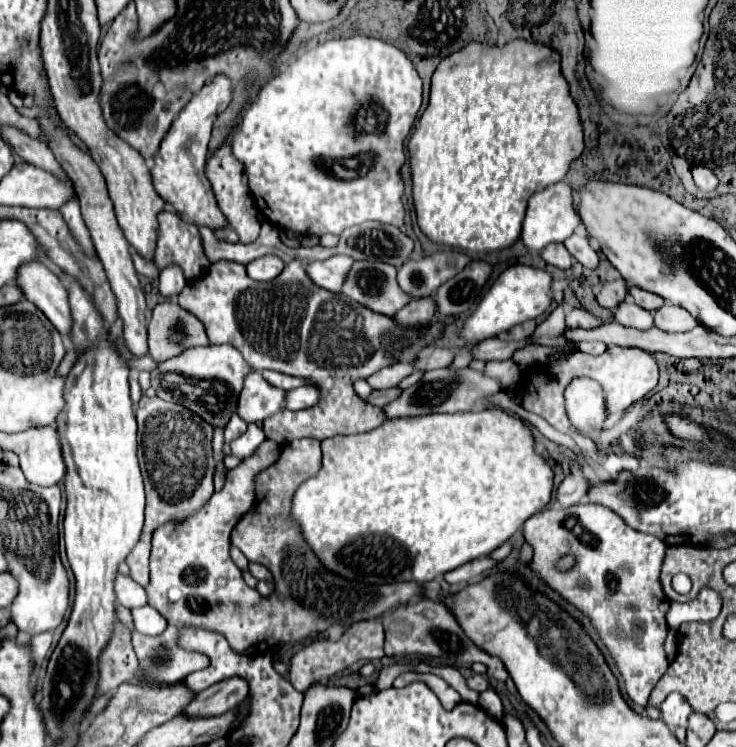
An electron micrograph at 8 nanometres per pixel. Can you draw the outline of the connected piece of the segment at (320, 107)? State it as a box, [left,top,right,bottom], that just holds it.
[232,35,422,237]

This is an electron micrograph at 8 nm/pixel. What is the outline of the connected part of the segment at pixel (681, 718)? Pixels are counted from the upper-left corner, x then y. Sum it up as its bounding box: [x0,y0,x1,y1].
[660,693,692,731]

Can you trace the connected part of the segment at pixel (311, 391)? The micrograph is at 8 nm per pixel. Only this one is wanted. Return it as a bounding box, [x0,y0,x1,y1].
[288,387,318,411]

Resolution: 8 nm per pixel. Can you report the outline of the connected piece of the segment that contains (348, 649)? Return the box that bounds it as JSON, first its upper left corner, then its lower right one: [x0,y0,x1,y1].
[288,621,384,691]

